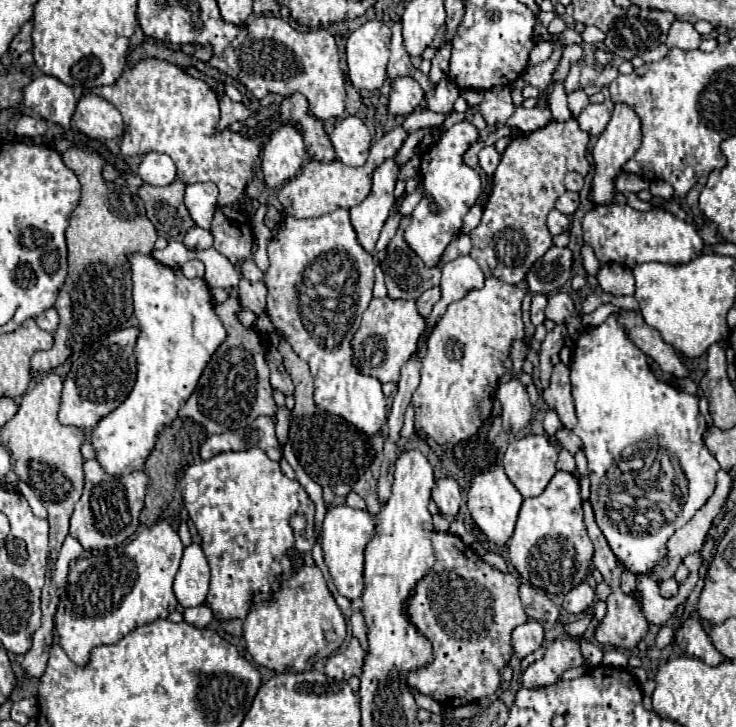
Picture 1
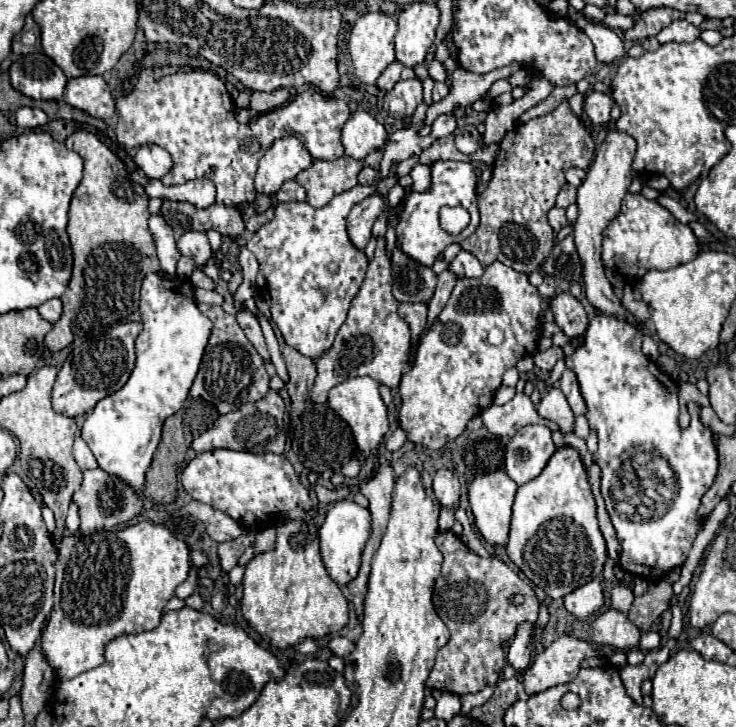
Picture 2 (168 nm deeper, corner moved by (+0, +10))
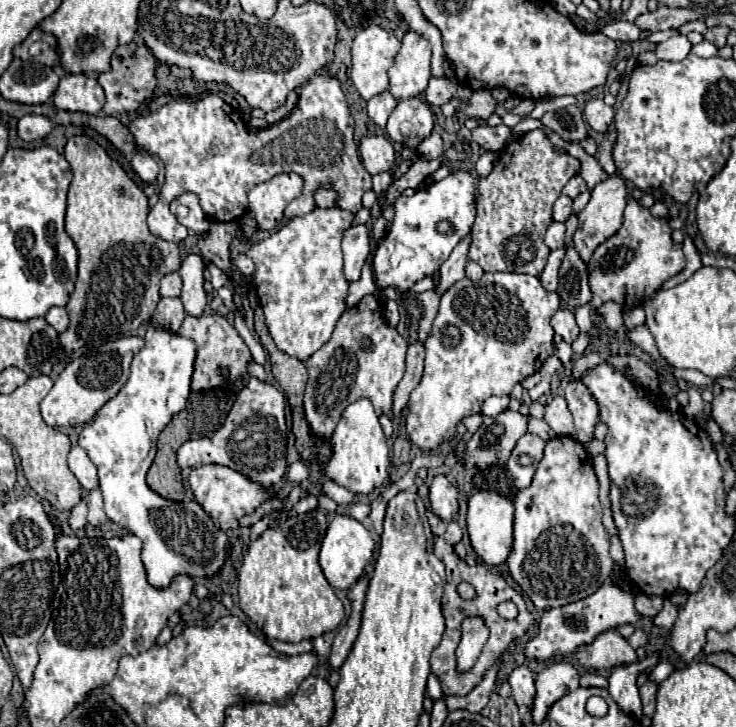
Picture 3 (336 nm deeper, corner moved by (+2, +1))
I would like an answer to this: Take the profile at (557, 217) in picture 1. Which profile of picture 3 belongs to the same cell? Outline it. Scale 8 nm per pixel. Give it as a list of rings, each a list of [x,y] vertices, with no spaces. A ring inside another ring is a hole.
[[[553,222],[553,224],[547,228],[545,244],[547,244],[551,250],[557,250],[557,248],[563,246],[563,236],[565,236],[565,224],[563,224],[563,222]]]

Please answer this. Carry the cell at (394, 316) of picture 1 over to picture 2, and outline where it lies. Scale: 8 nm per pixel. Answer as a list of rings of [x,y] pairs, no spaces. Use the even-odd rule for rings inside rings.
[[[377,239],[375,259],[369,263],[367,275],[363,285],[359,287],[359,293],[351,301],[349,315],[345,323],[341,325],[331,349],[323,353],[317,363],[317,377],[311,387],[311,401],[315,403],[327,403],[327,393],[335,385],[343,383],[345,379],[369,375],[381,385],[387,385],[389,389],[397,389],[405,363],[409,359],[411,349],[411,333],[407,329],[407,323],[397,315],[397,301],[391,293],[391,265],[385,259],[385,239]]]

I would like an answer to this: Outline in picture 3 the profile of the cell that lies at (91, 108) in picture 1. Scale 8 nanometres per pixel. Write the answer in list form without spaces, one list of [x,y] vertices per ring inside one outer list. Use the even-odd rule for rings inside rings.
[[[63,74],[53,94],[53,104],[59,110],[99,114],[105,104],[105,94],[95,76]]]

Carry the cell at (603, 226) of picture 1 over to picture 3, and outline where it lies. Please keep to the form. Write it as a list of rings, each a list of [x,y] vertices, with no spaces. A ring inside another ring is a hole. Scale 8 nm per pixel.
[[[629,200],[625,208],[623,226],[607,238],[589,260],[589,284],[593,292],[591,304],[599,308],[607,300],[615,300],[629,310],[639,306],[649,294],[653,294],[665,280],[673,278],[685,268],[683,246],[671,238],[671,226],[667,218],[655,218],[649,208],[637,200]]]

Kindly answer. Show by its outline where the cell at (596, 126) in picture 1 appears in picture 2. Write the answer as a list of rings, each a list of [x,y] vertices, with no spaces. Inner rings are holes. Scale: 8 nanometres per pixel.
[[[589,91],[585,95],[585,115],[593,125],[605,125],[611,119],[611,97],[607,93]]]

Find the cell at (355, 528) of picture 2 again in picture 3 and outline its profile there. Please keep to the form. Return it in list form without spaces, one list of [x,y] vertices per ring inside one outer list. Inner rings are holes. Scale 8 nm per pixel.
[[[337,514],[331,524],[327,526],[327,534],[323,538],[323,546],[319,552],[319,564],[323,568],[323,574],[327,578],[327,582],[337,588],[337,590],[349,590],[359,576],[363,574],[369,558],[373,552],[373,538],[371,532],[357,522],[355,518],[347,516],[347,514]]]

